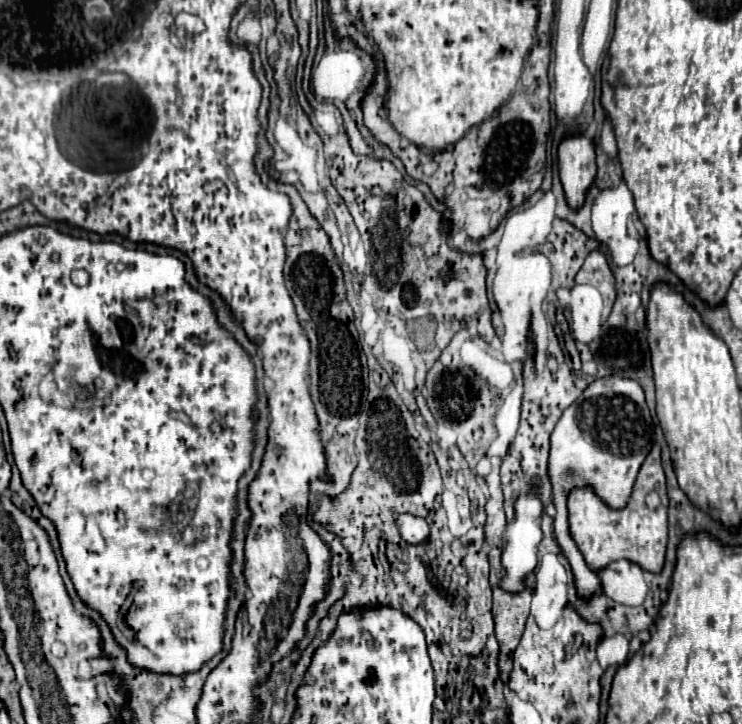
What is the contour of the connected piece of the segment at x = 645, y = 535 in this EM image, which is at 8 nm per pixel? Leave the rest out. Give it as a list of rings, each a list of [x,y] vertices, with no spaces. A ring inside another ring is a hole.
[[[652,447],[646,461],[642,463],[632,497],[624,509],[612,513],[612,509],[608,509],[590,487],[574,489],[568,495],[570,535],[576,541],[586,565],[594,573],[602,571],[602,567],[618,559],[628,559],[650,573],[660,573],[668,541],[666,511],[668,511],[668,497],[666,497],[666,479],[660,465],[660,447]],[[652,491],[660,495],[660,505],[656,509],[646,507],[646,495]]]

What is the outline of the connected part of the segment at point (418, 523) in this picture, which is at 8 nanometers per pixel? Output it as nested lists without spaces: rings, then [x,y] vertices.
[[[404,513],[404,515],[400,515],[396,519],[396,523],[398,523],[398,529],[400,529],[402,539],[406,543],[410,543],[410,545],[418,545],[418,543],[426,541],[426,537],[430,533],[428,523],[422,517],[416,517],[416,515]]]

